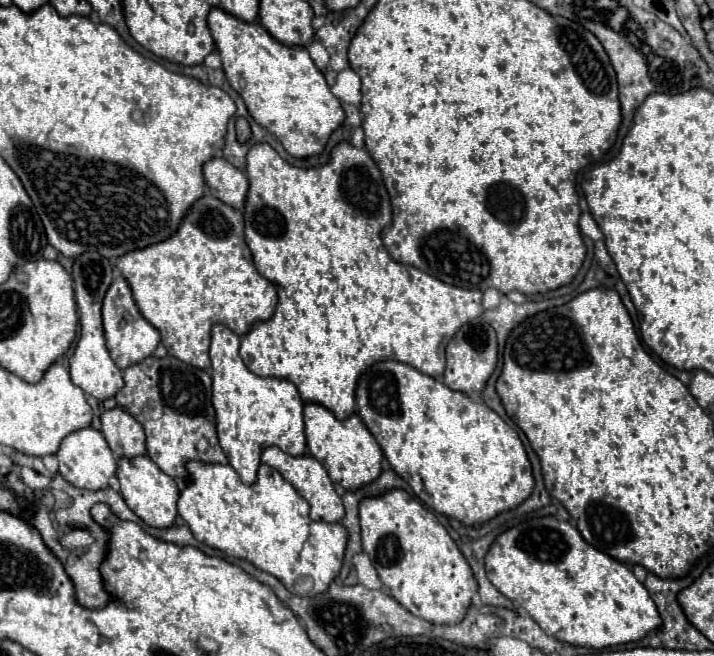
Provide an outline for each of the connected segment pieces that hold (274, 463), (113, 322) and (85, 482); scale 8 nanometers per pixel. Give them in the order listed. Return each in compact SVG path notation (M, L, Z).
M270 446L270 448L266 448L264 454L262 454L262 462L268 464L268 466L272 466L274 470L278 470L278 472L282 474L282 478L284 478L286 482L290 482L290 484L298 490L298 494L300 494L302 498L308 500L308 504L310 504L310 518L312 518L312 520L320 520L320 522L340 522L340 520L344 518L342 500L340 500L340 496L336 494L334 484L332 484L332 480L328 478L324 466L322 466L316 458L312 458L312 456L294 458L294 456L290 456L290 454L282 452L280 448Z
M118 276L106 290L104 304L102 304L102 324L104 324L106 348L120 370L126 370L128 366L134 366L134 364L142 362L144 358L152 356L156 346L160 344L160 332L140 314L136 302L134 302L130 284L122 276Z
M82 428L74 434L68 434L62 440L56 456L60 460L60 474L76 488L86 488L86 490L108 488L108 480L116 474L116 458L108 448L104 436L94 428Z

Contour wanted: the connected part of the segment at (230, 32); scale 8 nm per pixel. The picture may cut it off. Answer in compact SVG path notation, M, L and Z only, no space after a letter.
M220 8L210 12L208 28L222 56L226 78L246 102L250 116L274 134L290 156L308 158L322 154L330 134L344 122L344 110L308 50L290 48L272 38L260 24L248 24Z

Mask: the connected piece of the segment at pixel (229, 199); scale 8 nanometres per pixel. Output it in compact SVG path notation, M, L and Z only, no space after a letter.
M212 158L204 164L204 178L206 186L210 188L208 194L236 210L244 208L248 194L248 178L244 172L234 168L224 158Z

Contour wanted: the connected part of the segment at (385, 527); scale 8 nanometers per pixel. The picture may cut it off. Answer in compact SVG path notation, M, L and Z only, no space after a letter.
M390 490L380 498L360 502L362 548L370 556L382 584L406 610L432 624L458 624L468 608L478 582L438 518L406 490Z

